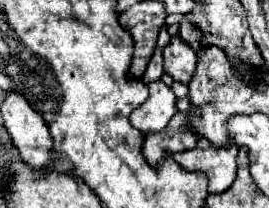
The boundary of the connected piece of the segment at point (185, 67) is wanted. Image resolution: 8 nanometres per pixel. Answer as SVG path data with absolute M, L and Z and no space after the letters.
M172 35L164 47L164 73L174 81L190 83L196 69L196 51L180 37Z

